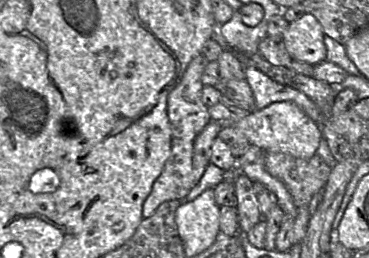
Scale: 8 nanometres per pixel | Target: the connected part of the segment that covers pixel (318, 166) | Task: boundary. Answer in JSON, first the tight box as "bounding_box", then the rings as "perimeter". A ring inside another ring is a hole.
{"bounding_box":[262,151,332,209],"perimeter":[[[264,151],[262,163],[269,174],[285,184],[297,209],[309,206],[314,195],[325,187],[332,170],[318,154],[302,159]]]}

